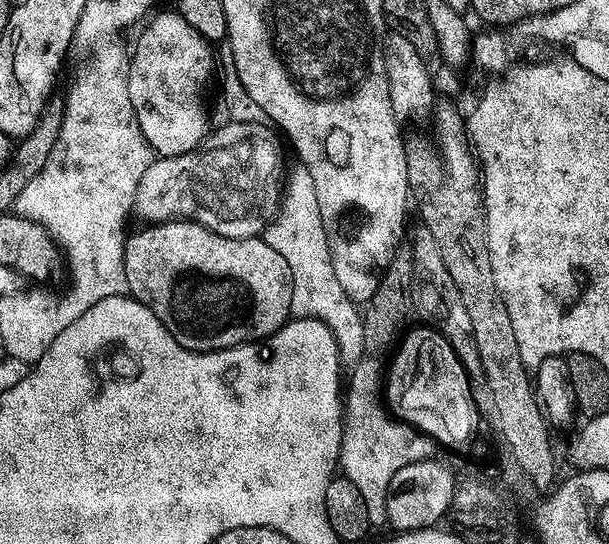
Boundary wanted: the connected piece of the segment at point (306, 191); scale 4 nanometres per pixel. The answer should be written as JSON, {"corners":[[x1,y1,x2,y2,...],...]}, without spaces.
{"corners":[[297,165,293,172,288,172,287,182,283,187,283,198,279,203,279,210,272,223,263,232,265,242,271,245,287,261,287,265,293,274,293,293,291,295,291,312,299,319,318,319,331,329,331,333,337,342,337,349,341,353,342,364,362,363,353,371,353,376,347,379,347,394,343,399,343,426,341,429,341,458,339,460,340,470,344,478,359,489,363,501,367,501,367,517,370,526,384,526,388,519,386,517,387,489,391,485,391,477,403,469,403,465,415,465,415,461,434,458,434,439,425,432,418,430,412,424,402,421,400,418,392,419,390,408,383,402,383,371,376,358,363,358,363,318,358,304,343,293,343,285,339,283,339,277,335,275,335,265,331,259,329,238,323,225,323,217,319,213,319,197,315,197,315,181,311,181,311,173,308,167]]}

